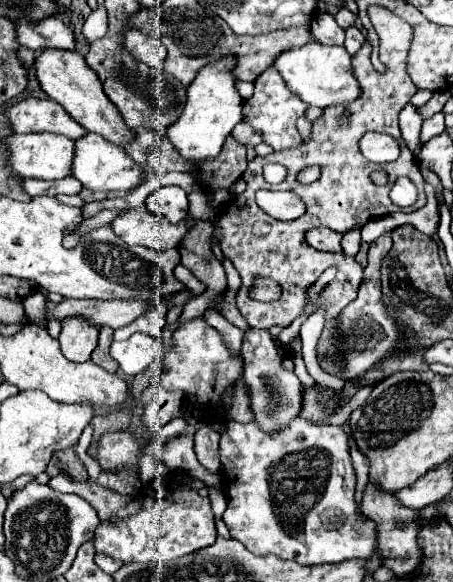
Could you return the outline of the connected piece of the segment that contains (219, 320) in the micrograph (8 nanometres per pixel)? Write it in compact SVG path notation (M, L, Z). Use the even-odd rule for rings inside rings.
M207 311L207 313L205 313L205 321L221 333L221 337L223 337L223 341L225 341L229 353L231 353L233 357L239 357L239 355L241 355L241 339L243 339L243 331L237 329L235 325L231 325L221 313L217 315L215 311Z

